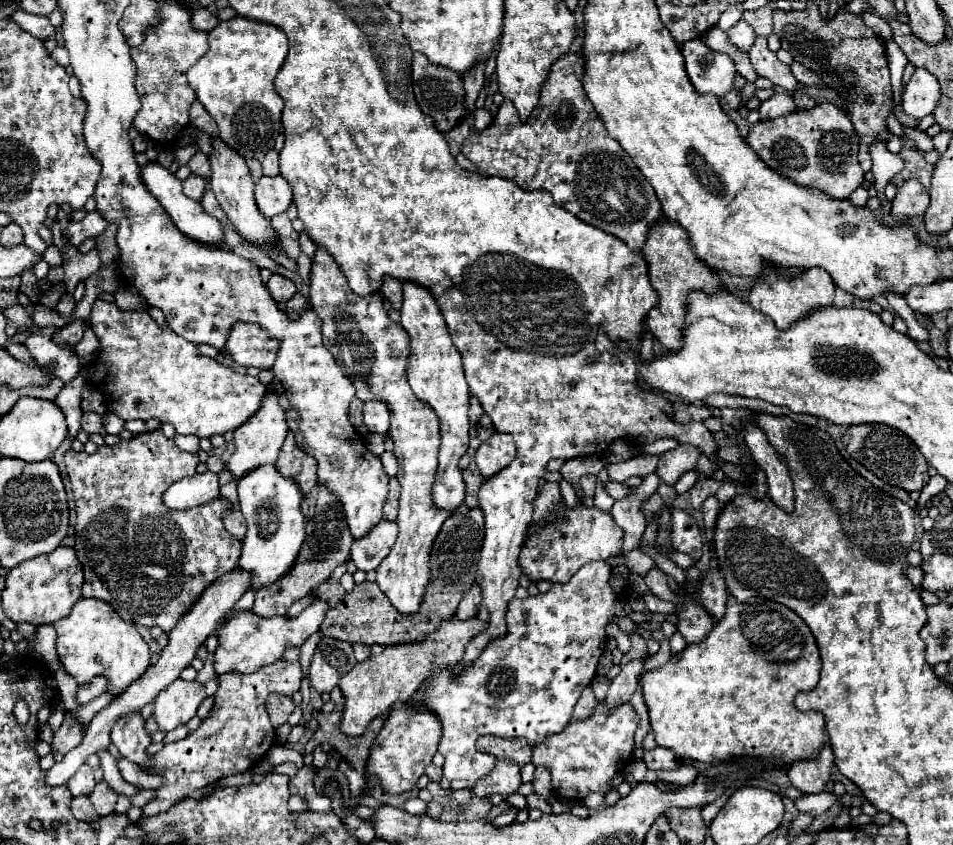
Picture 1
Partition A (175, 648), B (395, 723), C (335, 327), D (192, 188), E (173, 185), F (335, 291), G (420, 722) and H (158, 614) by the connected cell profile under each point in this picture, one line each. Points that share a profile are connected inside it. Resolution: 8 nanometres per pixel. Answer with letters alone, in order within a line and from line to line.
A
B G
C F
D
E
H

